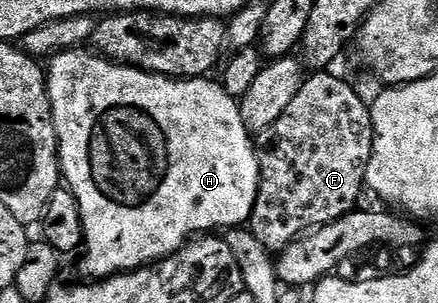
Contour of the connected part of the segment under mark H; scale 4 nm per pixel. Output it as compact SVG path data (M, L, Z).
M86 47L69 49L63 53L57 53L55 57L49 58L48 68L46 69L46 86L48 87L48 95L52 103L52 115L54 116L54 126L56 127L56 135L58 136L58 161L62 165L62 181L65 188L69 189L70 194L74 196L76 203L80 207L82 243L84 246L81 250L80 258L82 257L82 273L86 276L83 278L105 279L107 277L117 277L119 273L131 273L134 269L143 269L145 265L152 265L155 261L162 261L166 257L171 257L177 249L182 248L195 235L210 235L215 231L236 229L245 226L249 222L254 210L254 204L256 203L256 195L258 194L258 150L256 148L256 141L250 130L244 127L244 119L240 119L240 107L236 98L223 89L223 86L217 80L216 82L210 80L214 79L207 79L206 77L191 77L189 79L161 77L155 73L146 73L143 69L134 69L130 65L119 65L118 62L110 61L107 57L103 57Z

